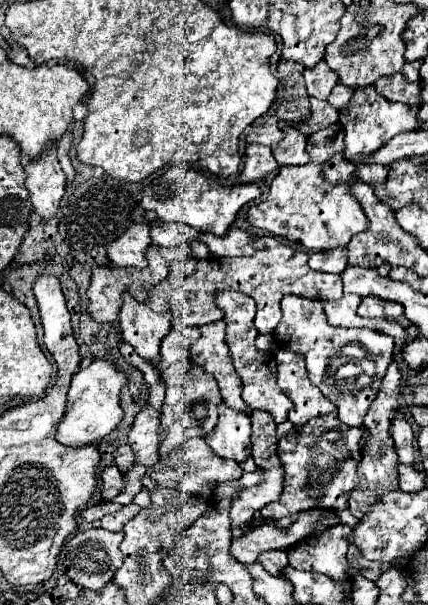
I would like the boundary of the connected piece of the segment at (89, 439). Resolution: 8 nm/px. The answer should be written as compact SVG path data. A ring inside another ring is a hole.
M94 360L90 362L90 366L78 370L72 378L72 384L66 396L66 414L58 424L56 440L62 446L78 448L88 444L98 444L104 436L108 436L122 420L122 408L120 408L118 396L124 382L126 382L126 376L106 360Z

